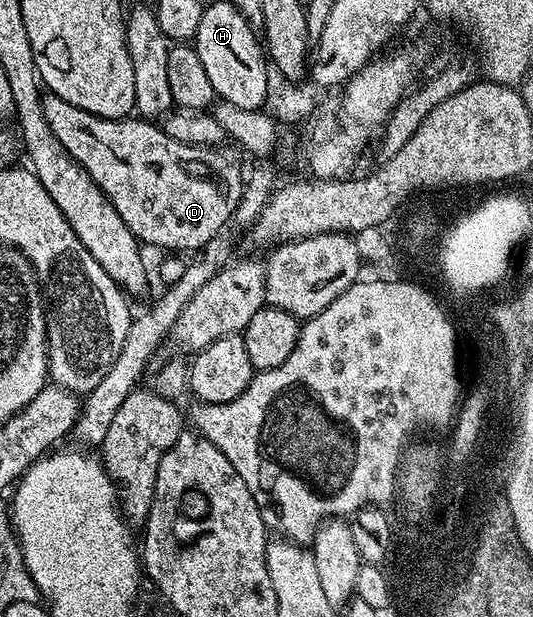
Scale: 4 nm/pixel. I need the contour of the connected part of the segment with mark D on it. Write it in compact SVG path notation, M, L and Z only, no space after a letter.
M50 92L42 95L43 112L53 136L65 144L65 152L85 168L105 192L109 204L117 208L117 216L129 224L129 232L138 238L144 247L160 246L163 252L183 252L179 250L202 251L209 240L224 233L225 224L232 221L232 214L238 206L244 185L243 170L235 162L233 155L223 148L193 146L171 139L158 125L138 116L126 118L102 118L93 112L85 112L69 100Z

